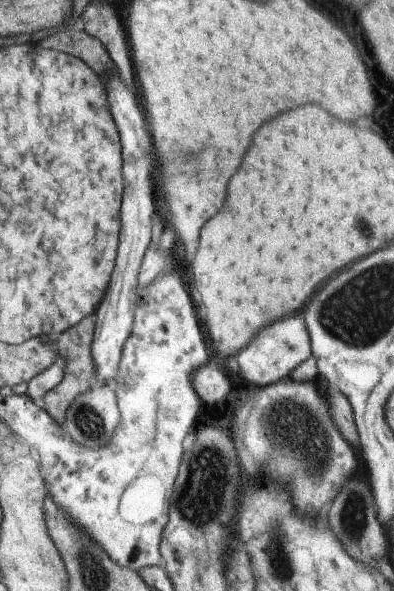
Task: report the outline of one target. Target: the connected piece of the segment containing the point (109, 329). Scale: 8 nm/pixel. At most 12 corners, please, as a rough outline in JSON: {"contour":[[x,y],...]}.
{"contour":[[116,67],[100,77],[123,149],[115,271],[99,304],[93,383],[115,378],[157,229],[151,137]]}

